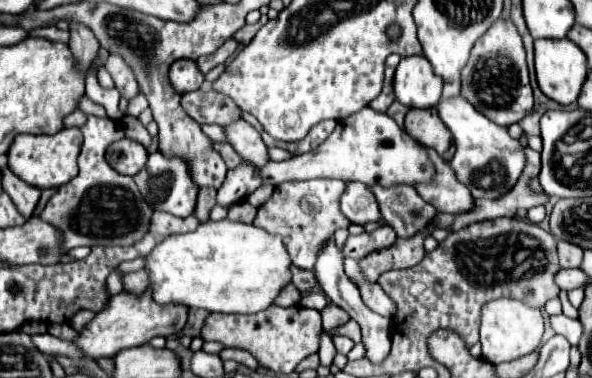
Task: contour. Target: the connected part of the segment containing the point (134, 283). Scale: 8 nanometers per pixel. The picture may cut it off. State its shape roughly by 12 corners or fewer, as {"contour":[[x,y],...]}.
{"contour":[[136,271],[122,277],[126,293],[146,291],[146,273]]}

